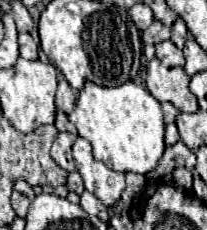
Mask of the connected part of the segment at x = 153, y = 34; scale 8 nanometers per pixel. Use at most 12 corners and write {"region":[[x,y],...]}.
{"region":[[155,22],[141,34],[145,44],[169,40],[169,28]]}

